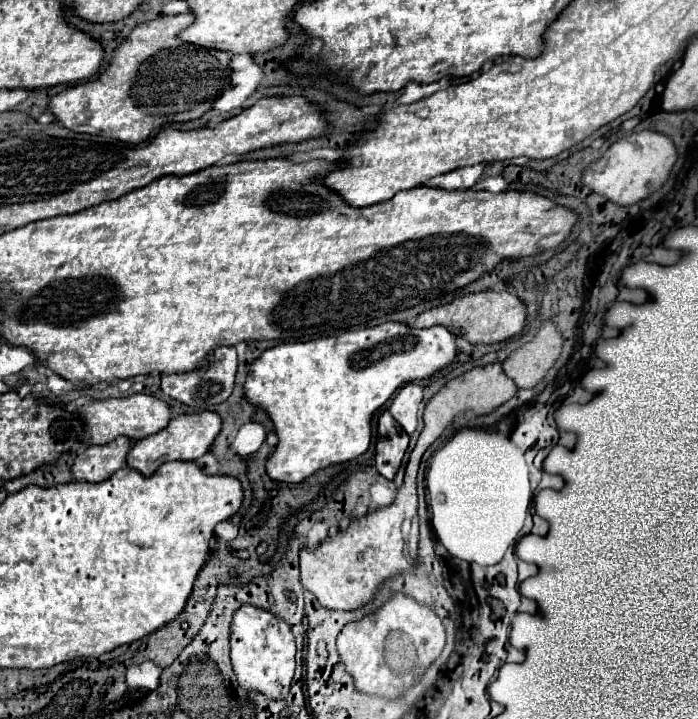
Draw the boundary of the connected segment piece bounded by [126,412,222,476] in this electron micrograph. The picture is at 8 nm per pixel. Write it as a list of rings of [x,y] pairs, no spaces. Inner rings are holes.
[[[200,412],[200,414],[180,414],[176,418],[170,420],[170,424],[156,432],[156,434],[150,434],[148,438],[142,438],[142,440],[136,440],[126,456],[126,464],[128,468],[132,470],[138,470],[142,476],[152,476],[158,466],[162,466],[164,462],[174,462],[174,460],[180,460],[180,462],[190,462],[190,460],[196,460],[200,456],[204,456],[214,438],[218,436],[222,428],[222,422],[218,418],[218,414],[214,412]]]

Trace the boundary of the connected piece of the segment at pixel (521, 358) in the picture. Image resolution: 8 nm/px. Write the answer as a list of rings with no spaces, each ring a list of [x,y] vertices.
[[[548,318],[540,324],[538,332],[530,342],[516,348],[502,364],[508,378],[514,380],[518,388],[536,386],[544,374],[554,366],[562,350],[562,336],[558,334],[554,322]]]

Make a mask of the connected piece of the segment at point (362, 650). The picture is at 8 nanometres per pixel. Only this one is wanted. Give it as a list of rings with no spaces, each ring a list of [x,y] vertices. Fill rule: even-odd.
[[[394,594],[380,608],[342,628],[338,652],[360,692],[374,692],[392,700],[408,690],[424,674],[426,666],[438,658],[444,646],[444,626],[430,606],[416,602],[408,594]]]

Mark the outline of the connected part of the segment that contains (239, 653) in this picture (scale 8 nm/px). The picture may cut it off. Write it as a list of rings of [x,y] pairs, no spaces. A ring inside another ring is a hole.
[[[242,604],[234,612],[230,624],[230,660],[242,688],[258,690],[268,698],[280,698],[288,694],[294,676],[294,654],[296,642],[292,626],[282,618],[252,604]]]

